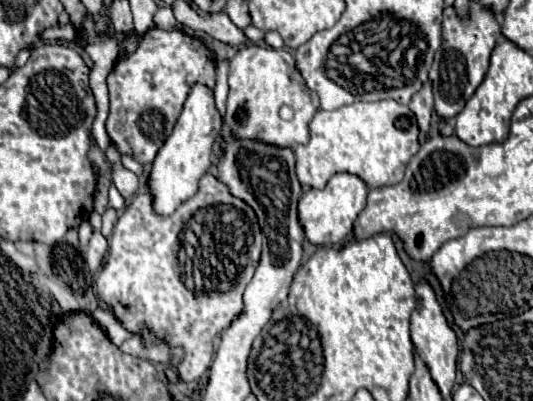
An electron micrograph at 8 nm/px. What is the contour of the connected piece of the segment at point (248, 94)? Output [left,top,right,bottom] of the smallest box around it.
[225,44,319,148]

